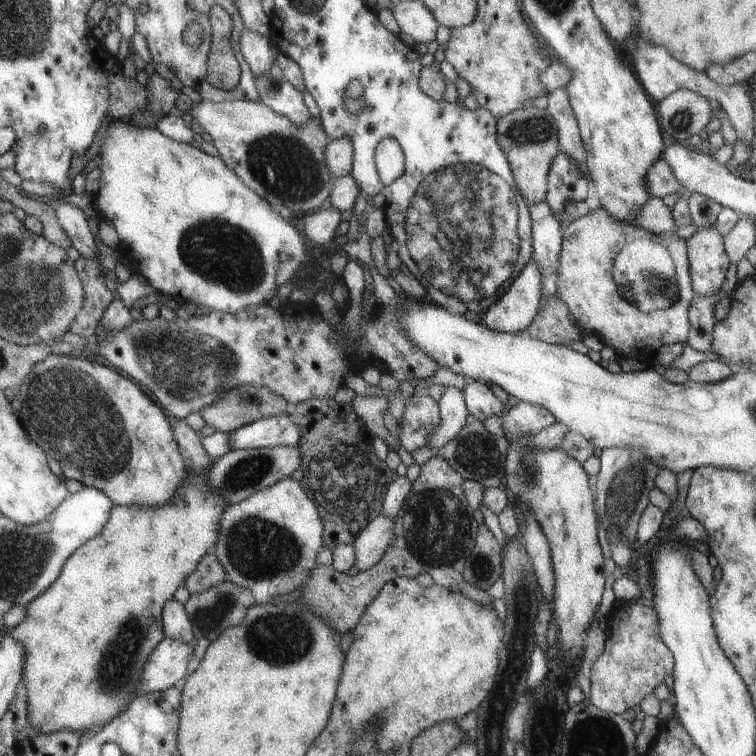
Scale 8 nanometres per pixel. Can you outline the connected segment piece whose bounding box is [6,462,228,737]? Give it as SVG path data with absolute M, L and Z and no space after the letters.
M213 462L204 470L203 474L196 476L196 482L200 490L194 488L192 485L192 476L189 476L187 483L184 483L183 487L179 488L175 499L172 499L170 503L166 503L164 506L150 509L136 505L113 506L111 516L107 520L107 524L103 530L80 546L67 560L66 566L63 568L63 572L58 580L52 583L52 586L48 587L34 602L26 605L26 618L20 624L6 630L8 636L12 637L14 641L19 641L23 645L23 648L26 649L23 680L25 680L27 700L29 702L28 716L30 716L30 722L32 722L32 726L36 730L49 735L59 730L68 729L82 733L88 737L94 731L102 728L106 723L110 723L123 710L126 710L131 700L136 697L137 687L143 675L145 664L150 659L151 652L167 636L167 633L164 632L163 607L168 601L172 600L177 588L186 582L187 576L196 570L200 559L206 556L206 550L211 546L215 546L218 542L219 520L223 518L223 512L226 510L228 504L207 482L207 474L212 465Z

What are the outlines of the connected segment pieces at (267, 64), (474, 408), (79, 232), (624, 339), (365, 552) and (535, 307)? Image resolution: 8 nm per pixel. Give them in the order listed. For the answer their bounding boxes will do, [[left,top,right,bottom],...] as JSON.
[[239,26,276,75],[463,380,509,422],[55,202,98,259],[558,207,694,367],[354,513,395,571],[478,259,543,334]]

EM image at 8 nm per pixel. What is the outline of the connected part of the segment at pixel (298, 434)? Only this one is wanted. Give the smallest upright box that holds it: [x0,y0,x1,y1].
[226,412,302,450]

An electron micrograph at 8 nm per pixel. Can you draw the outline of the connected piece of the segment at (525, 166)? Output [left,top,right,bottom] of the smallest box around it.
[498,107,560,206]

